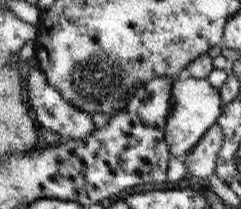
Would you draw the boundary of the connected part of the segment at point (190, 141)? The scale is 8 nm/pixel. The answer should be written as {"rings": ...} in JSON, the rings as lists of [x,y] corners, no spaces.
{"rings":[[[182,76],[172,82],[171,113],[168,115],[166,123],[166,142],[170,149],[170,156],[184,160],[184,155],[188,155],[206,131],[218,120],[222,110],[222,97],[219,90],[214,88],[205,78],[194,78],[192,76]]]}

